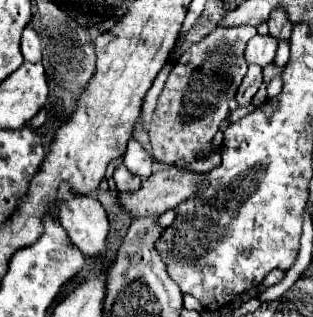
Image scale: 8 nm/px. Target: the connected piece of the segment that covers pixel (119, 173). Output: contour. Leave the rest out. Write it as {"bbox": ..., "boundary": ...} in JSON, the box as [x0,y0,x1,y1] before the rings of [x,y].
{"bbox":[114,162,140,192],"boundary":[[[122,162],[114,170],[114,182],[118,192],[134,192],[140,188],[140,178],[134,176]]]}

